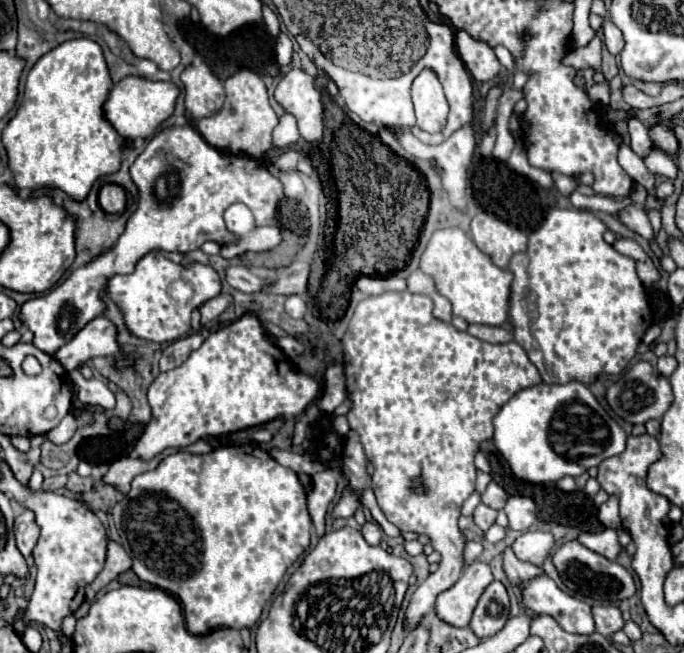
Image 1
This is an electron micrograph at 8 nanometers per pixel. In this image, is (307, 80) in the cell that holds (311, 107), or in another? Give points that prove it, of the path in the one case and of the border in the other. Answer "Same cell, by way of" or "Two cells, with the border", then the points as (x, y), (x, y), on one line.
Same cell, by way of (307, 106)

